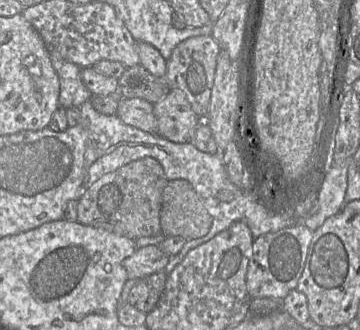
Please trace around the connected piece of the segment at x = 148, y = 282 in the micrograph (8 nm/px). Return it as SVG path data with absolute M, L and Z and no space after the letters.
M164 270L139 279L130 291L128 304L143 313L150 313L165 290L167 278Z

